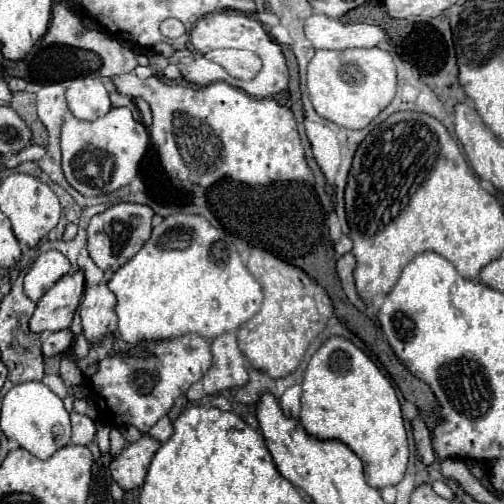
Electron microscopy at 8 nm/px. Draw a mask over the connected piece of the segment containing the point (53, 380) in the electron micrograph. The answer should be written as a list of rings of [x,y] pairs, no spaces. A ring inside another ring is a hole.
[[[44,376],[42,380],[48,388],[52,388],[52,392],[56,392],[60,398],[66,398],[68,396],[68,388],[64,384],[64,380],[60,376]]]

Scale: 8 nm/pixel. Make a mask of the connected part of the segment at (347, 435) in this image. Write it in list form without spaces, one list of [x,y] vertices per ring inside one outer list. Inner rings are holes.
[[[336,336],[326,340],[308,362],[302,390],[300,424],[310,436],[344,442],[364,462],[372,488],[396,486],[404,478],[409,444],[396,390],[360,348]]]

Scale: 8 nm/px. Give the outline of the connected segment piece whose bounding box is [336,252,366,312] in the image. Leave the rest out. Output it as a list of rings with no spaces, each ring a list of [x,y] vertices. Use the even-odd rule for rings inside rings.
[[[350,252],[342,254],[342,256],[336,260],[336,272],[338,272],[338,278],[340,278],[340,282],[342,282],[342,288],[344,288],[346,296],[348,296],[348,300],[350,300],[358,310],[364,312],[366,306],[364,306],[364,302],[360,300],[360,296],[356,294],[356,288],[354,288],[354,276],[352,276],[354,266],[356,266],[356,260],[354,260],[354,256],[352,256]]]

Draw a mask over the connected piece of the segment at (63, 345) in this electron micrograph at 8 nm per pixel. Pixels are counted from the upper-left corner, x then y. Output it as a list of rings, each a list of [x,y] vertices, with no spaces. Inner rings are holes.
[[[60,330],[60,332],[52,332],[42,340],[42,354],[44,358],[54,358],[60,356],[62,352],[68,350],[68,346],[72,344],[72,334],[70,330]]]

